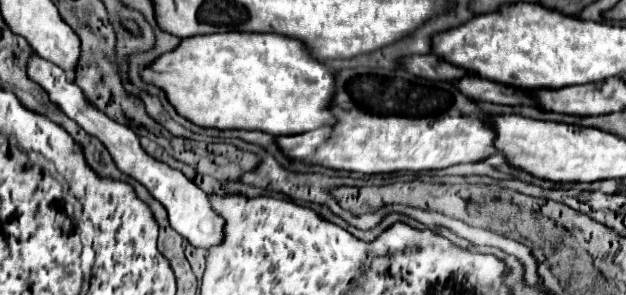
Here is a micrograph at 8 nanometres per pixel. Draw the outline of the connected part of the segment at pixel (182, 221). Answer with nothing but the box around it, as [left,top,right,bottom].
[26,54,224,248]

